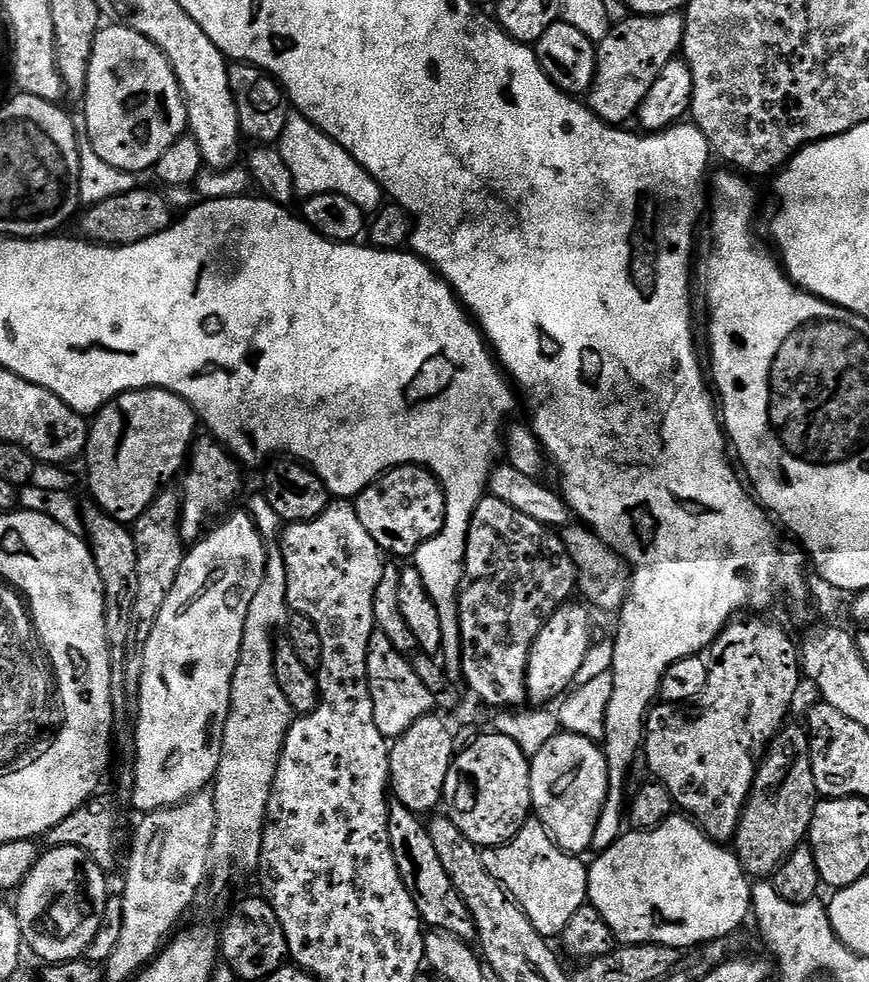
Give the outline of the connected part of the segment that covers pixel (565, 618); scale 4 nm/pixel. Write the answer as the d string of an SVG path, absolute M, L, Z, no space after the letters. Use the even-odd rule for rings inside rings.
M566 604L557 607L545 620L528 655L528 673L524 681L528 687L527 699L533 700L531 703L536 706L551 705L555 696L563 697L573 687L575 675L594 640L594 636L588 633L589 609L579 608L576 604Z

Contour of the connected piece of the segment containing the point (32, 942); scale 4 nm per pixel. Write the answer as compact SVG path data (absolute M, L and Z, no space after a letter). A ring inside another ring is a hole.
M49 847L47 851L20 885L14 911L25 945L29 949L32 947L33 954L44 960L45 965L66 964L70 960L81 959L87 953L90 942L98 934L98 926L104 921L104 909L108 907L110 893L108 884L104 881L105 869L99 868L81 848Z

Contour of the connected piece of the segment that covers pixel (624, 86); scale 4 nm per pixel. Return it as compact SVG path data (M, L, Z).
M667 12L661 16L629 15L629 20L624 20L615 25L608 33L605 40L599 41L596 50L596 76L592 79L592 86L586 96L586 103L599 120L613 126L627 125L627 120L637 115L640 111L642 98L654 86L654 78L681 51L684 42L684 17L680 12Z

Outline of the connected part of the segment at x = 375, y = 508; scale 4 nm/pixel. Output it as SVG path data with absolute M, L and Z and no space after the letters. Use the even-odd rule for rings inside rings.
M402 464L398 468L391 468L373 484L362 489L354 503L358 522L366 526L366 534L370 534L370 538L374 538L374 542L385 553L393 552L396 556L408 556L411 552L413 555L427 540L437 539L446 528L448 503L444 501L444 489L427 467L419 464Z

